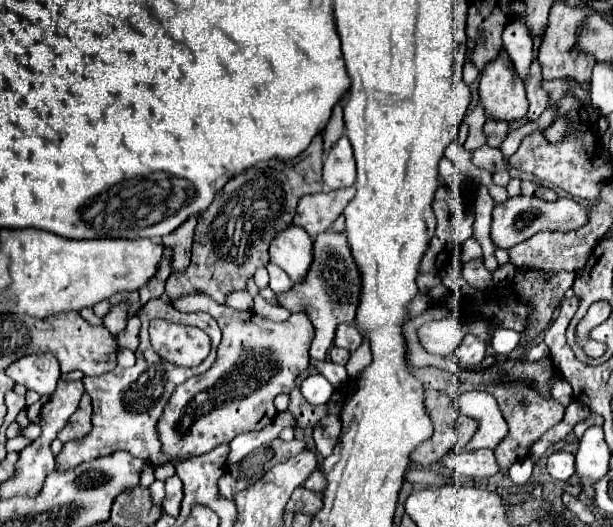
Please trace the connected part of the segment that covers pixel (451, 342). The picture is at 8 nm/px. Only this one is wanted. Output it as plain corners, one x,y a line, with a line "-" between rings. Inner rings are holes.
454,318
430,320
418,328
418,338
426,352
450,356
464,338
464,326

